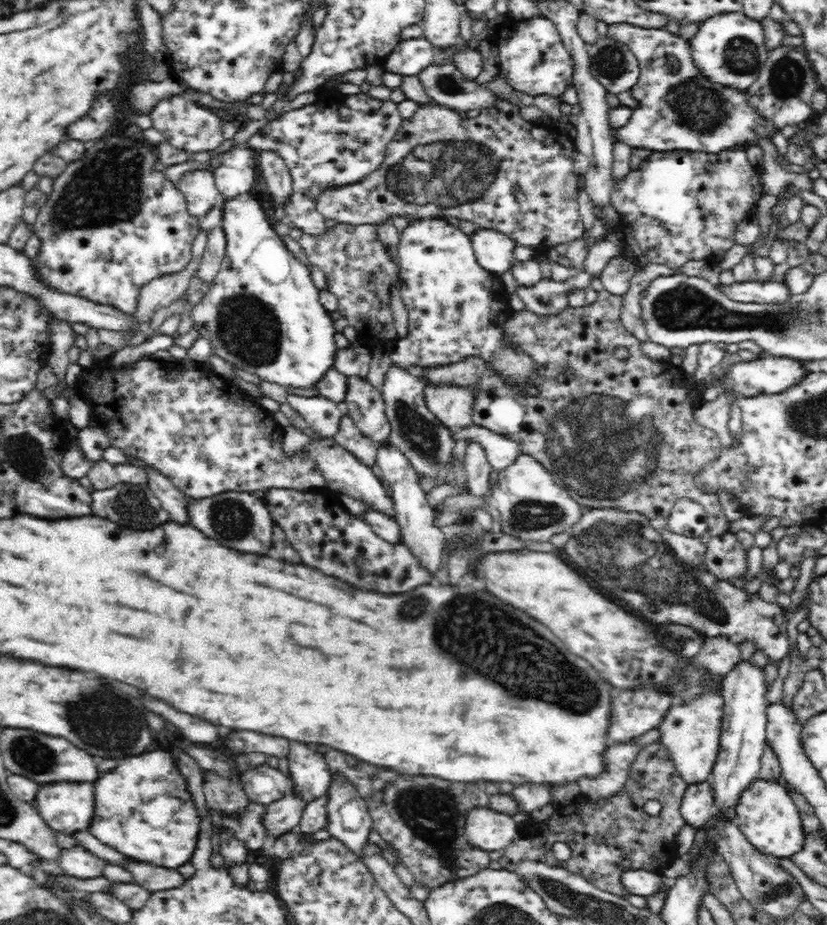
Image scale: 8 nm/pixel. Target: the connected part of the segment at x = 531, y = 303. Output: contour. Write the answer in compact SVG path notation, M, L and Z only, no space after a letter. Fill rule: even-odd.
M584 270L562 282L542 278L534 286L519 286L517 293L528 311L540 316L558 316L571 306L570 294L590 289L592 280L598 278L599 274L600 272L595 274L595 272Z

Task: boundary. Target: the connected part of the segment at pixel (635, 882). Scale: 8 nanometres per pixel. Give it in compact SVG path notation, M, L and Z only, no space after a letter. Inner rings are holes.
M634 869L623 874L622 883L630 895L644 896L646 898L667 894L670 886L661 871Z

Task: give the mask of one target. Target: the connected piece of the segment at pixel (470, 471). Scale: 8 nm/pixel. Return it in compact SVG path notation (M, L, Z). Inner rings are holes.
M466 440L464 474L471 494L482 496L487 492L488 480L491 473L485 446L474 440Z

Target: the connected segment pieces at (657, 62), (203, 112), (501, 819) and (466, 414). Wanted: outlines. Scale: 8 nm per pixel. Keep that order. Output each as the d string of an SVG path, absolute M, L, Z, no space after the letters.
M624 23L610 25L606 38L624 43L634 54L640 68L638 80L629 90L638 104L631 109L630 118L626 124L611 130L615 143L634 148L641 146L658 152L692 150L692 152L718 154L734 148L746 149L749 146L758 146L760 140L771 140L774 134L781 131L782 126L778 126L771 118L766 118L749 101L749 92L746 88L714 82L702 73L692 53L691 38L684 38L682 34L673 34L665 29Z
M172 95L159 100L148 113L153 121L153 127L159 130L165 139L180 148L186 148L190 153L200 150L214 150L222 146L224 136L222 126L226 121L220 111L206 108L195 103L186 95Z
M487 806L476 807L469 812L465 833L472 846L488 852L502 852L514 838L521 835L518 824L511 815L496 812Z
M426 385L423 390L428 411L449 432L458 432L471 424L473 394L458 387Z

